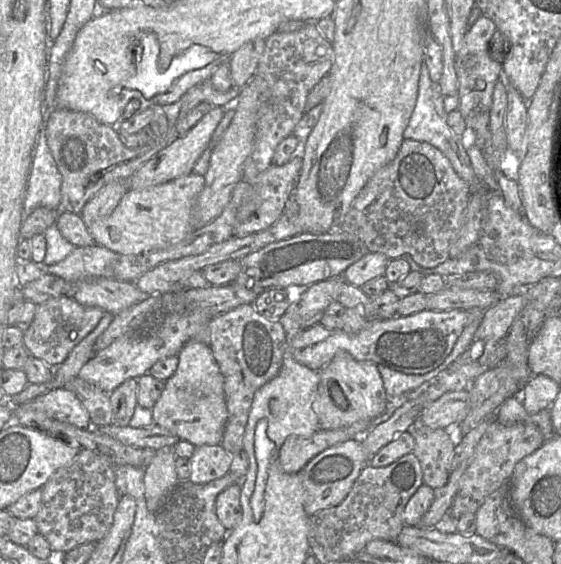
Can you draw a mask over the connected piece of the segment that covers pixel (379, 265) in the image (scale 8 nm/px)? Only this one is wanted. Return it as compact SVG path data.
M369 252L350 265L343 273L348 283L361 287L366 282L385 275L389 258L380 252Z

